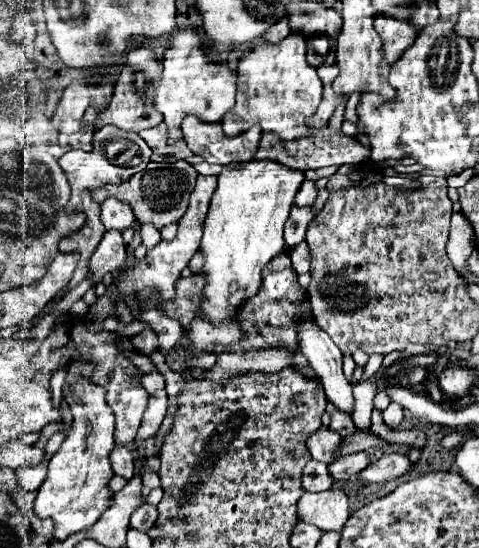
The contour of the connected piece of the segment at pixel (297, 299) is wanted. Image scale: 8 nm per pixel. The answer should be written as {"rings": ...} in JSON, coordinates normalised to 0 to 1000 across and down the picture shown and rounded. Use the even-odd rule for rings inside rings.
{"rings":[[[599,460],[574,467],[549,489],[549,522],[541,526],[541,536],[532,536],[532,544],[520,544],[507,555],[507,595],[516,595],[516,617],[507,617],[507,628],[482,631],[482,642],[516,642],[549,631],[591,631],[608,639],[620,635],[616,588],[628,580],[633,566],[645,566],[645,555],[628,558],[633,533],[616,515],[616,500],[620,496],[612,493]]]}

